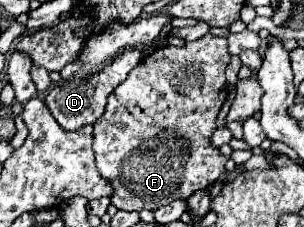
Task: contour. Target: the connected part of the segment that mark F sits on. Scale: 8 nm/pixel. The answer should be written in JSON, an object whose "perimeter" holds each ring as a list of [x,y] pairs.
{"perimeter":[[[205,34],[199,40],[185,42],[185,46],[161,46],[145,56],[109,96],[103,116],[93,124],[93,152],[97,170],[107,178],[115,194],[111,204],[119,210],[157,210],[175,200],[187,200],[193,192],[209,188],[225,170],[227,156],[211,144],[211,134],[217,130],[217,116],[227,100],[225,68],[231,56],[227,38]]]}

